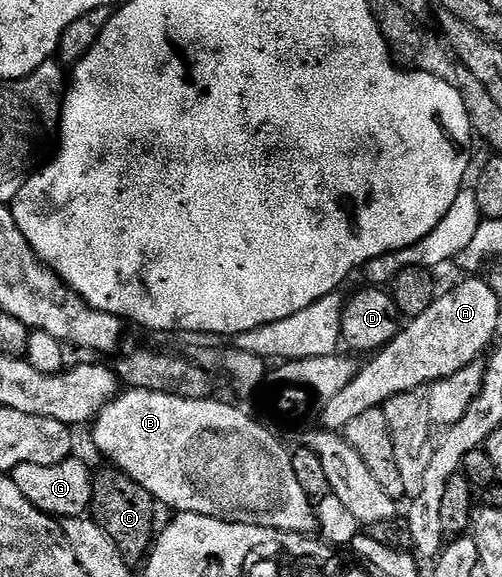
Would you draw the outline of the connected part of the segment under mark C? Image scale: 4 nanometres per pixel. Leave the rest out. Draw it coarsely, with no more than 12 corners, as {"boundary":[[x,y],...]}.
{"boundary":[[122,470],[94,475],[94,517],[142,559],[157,537],[155,497]]}

